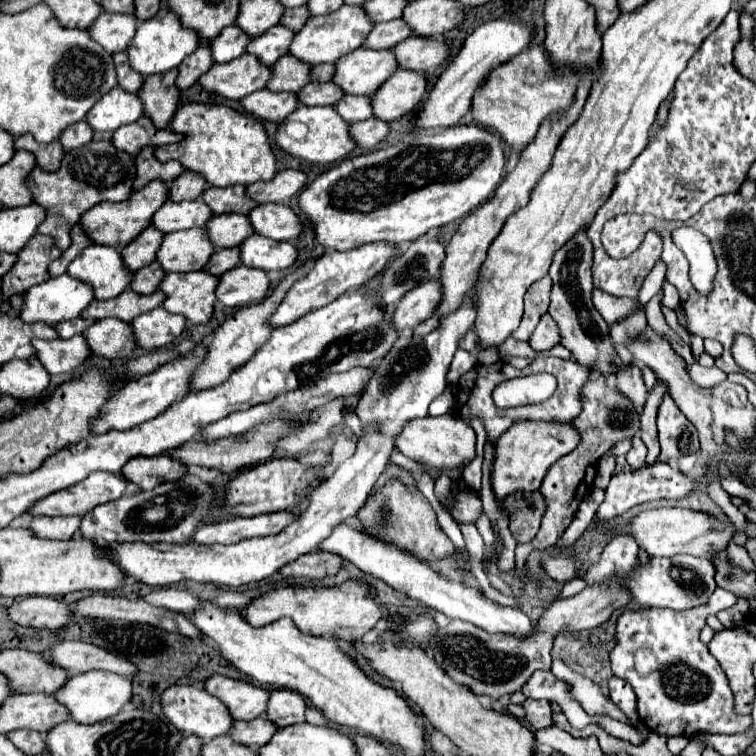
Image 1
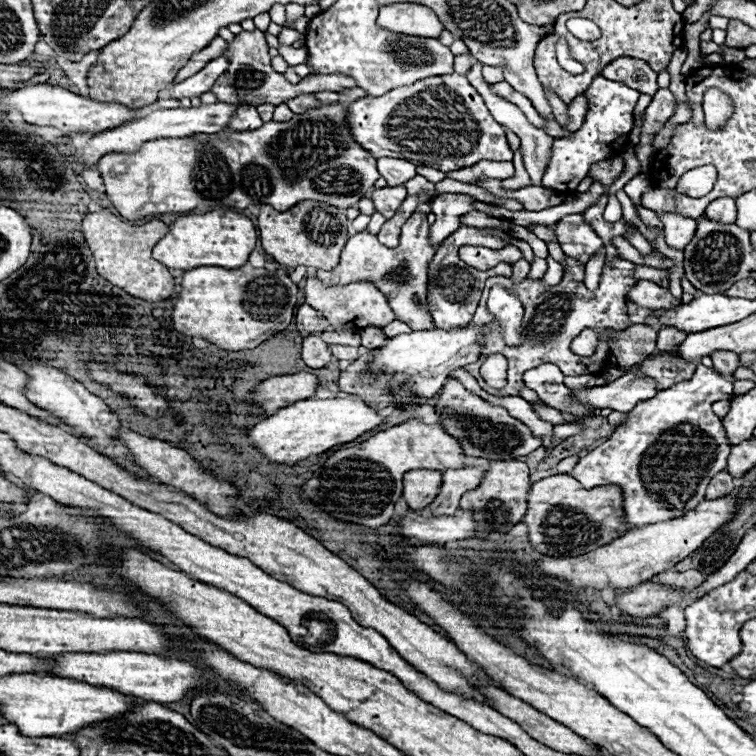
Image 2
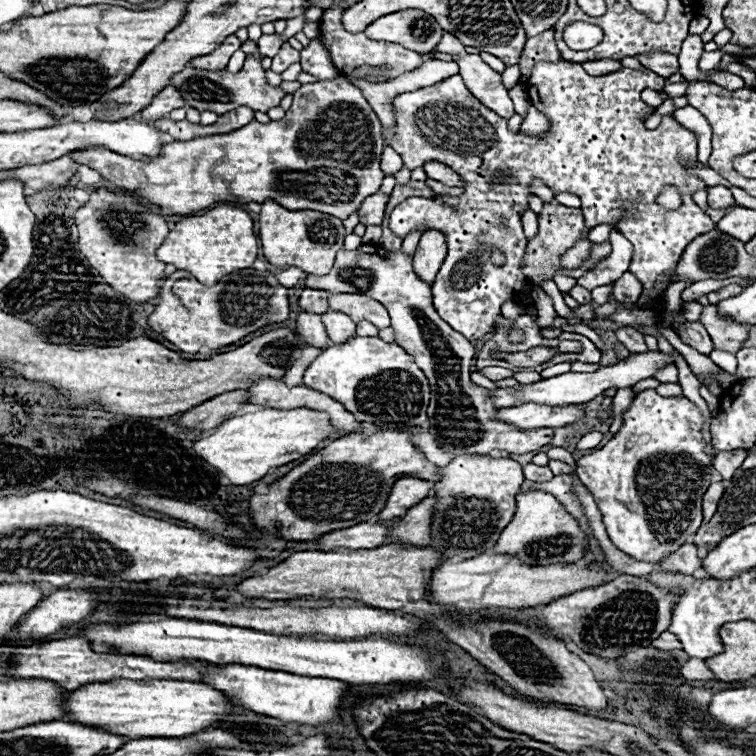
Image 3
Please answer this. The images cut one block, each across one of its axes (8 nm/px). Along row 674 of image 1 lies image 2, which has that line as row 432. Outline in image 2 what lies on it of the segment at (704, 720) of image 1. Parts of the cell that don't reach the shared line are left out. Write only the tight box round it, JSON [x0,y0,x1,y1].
[572,364,736,526]

